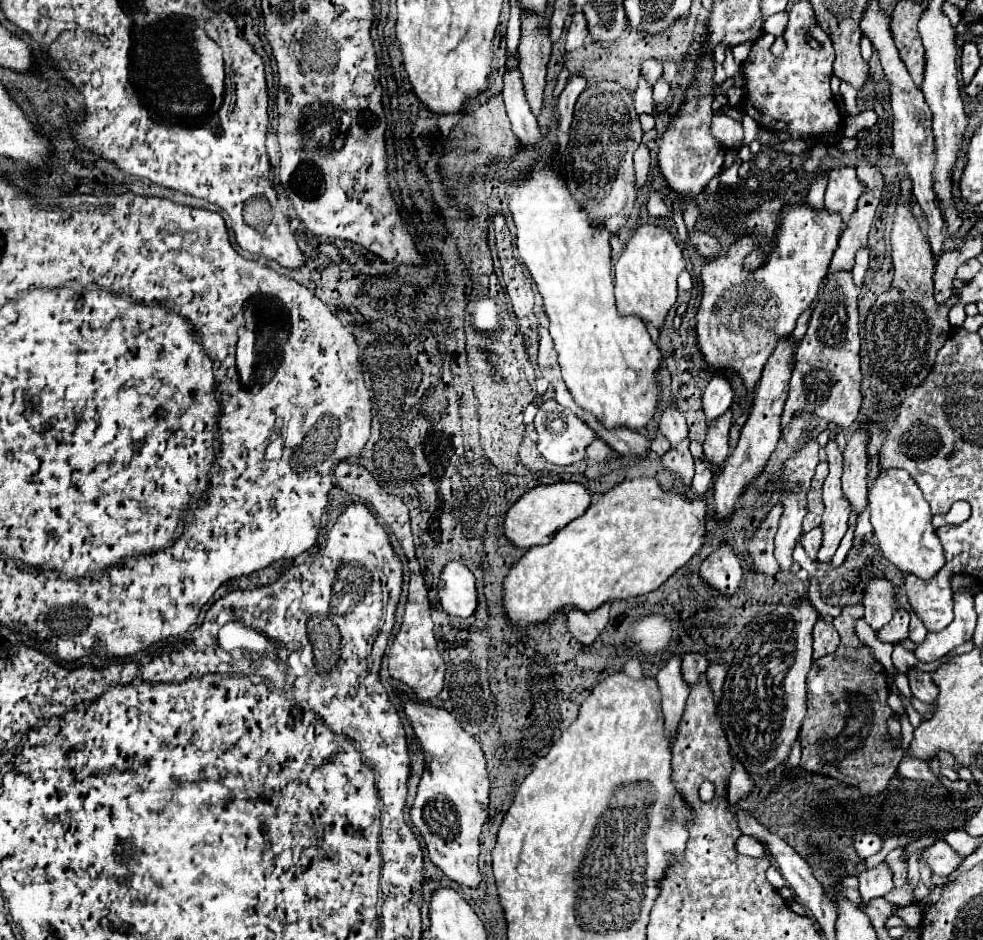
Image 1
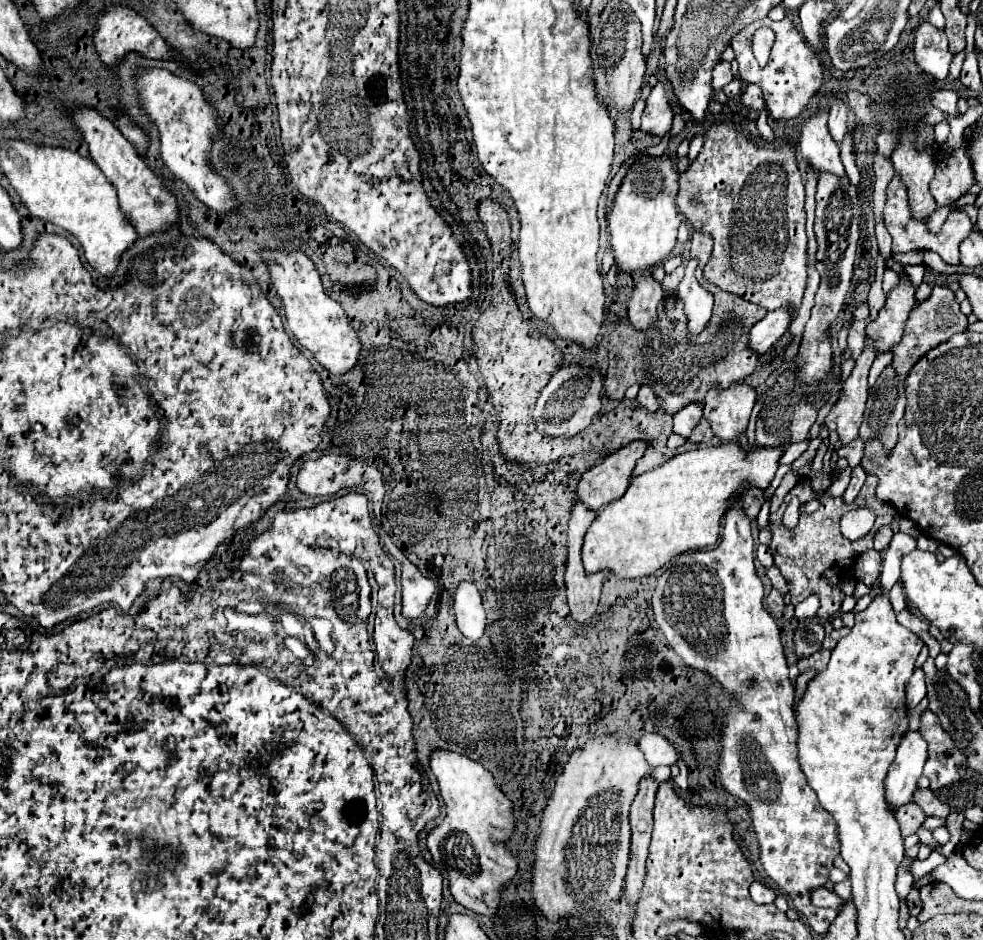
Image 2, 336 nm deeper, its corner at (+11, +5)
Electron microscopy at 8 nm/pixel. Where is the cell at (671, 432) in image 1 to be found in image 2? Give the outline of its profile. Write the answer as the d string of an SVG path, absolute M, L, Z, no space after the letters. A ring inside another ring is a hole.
M652 274L638 278L634 294L628 302L628 316L636 328L646 330L652 324L662 296L664 296L664 292L660 288L660 282Z

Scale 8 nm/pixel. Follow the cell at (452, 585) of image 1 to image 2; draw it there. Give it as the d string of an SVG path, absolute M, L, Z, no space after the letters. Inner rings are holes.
M462 582L454 596L454 612L456 612L456 624L460 632L470 640L480 640L486 628L486 612L482 606L480 592L474 584Z

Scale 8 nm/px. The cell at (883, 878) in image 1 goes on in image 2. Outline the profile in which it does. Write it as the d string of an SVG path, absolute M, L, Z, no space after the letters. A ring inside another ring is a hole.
M908 732L902 738L896 760L892 762L886 776L886 796L894 810L912 802L916 780L922 776L924 762L928 760L926 746L928 744L924 742L920 732Z

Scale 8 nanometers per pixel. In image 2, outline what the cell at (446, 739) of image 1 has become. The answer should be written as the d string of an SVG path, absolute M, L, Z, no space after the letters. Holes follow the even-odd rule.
M434 750L432 758L430 758L430 768L432 768L434 776L438 778L440 794L444 798L448 814L446 814L444 822L428 834L428 850L434 858L434 862L444 868L454 900L480 916L496 918L498 908L500 908L500 890L510 886L512 878L518 872L518 860L506 846L516 828L516 818L512 812L514 804L496 786L494 776L488 770L484 770L482 764L466 758L464 754L456 754L456 752L448 752L448 750Z

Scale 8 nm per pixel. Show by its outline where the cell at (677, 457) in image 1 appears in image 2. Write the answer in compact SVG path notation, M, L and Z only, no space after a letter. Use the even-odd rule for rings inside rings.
M696 258L688 260L684 278L678 286L678 296L684 300L684 312L688 316L688 330L692 334L698 334L704 330L704 326L708 324L712 316L712 306L714 306L712 292L704 290L694 276L696 266L698 266Z

